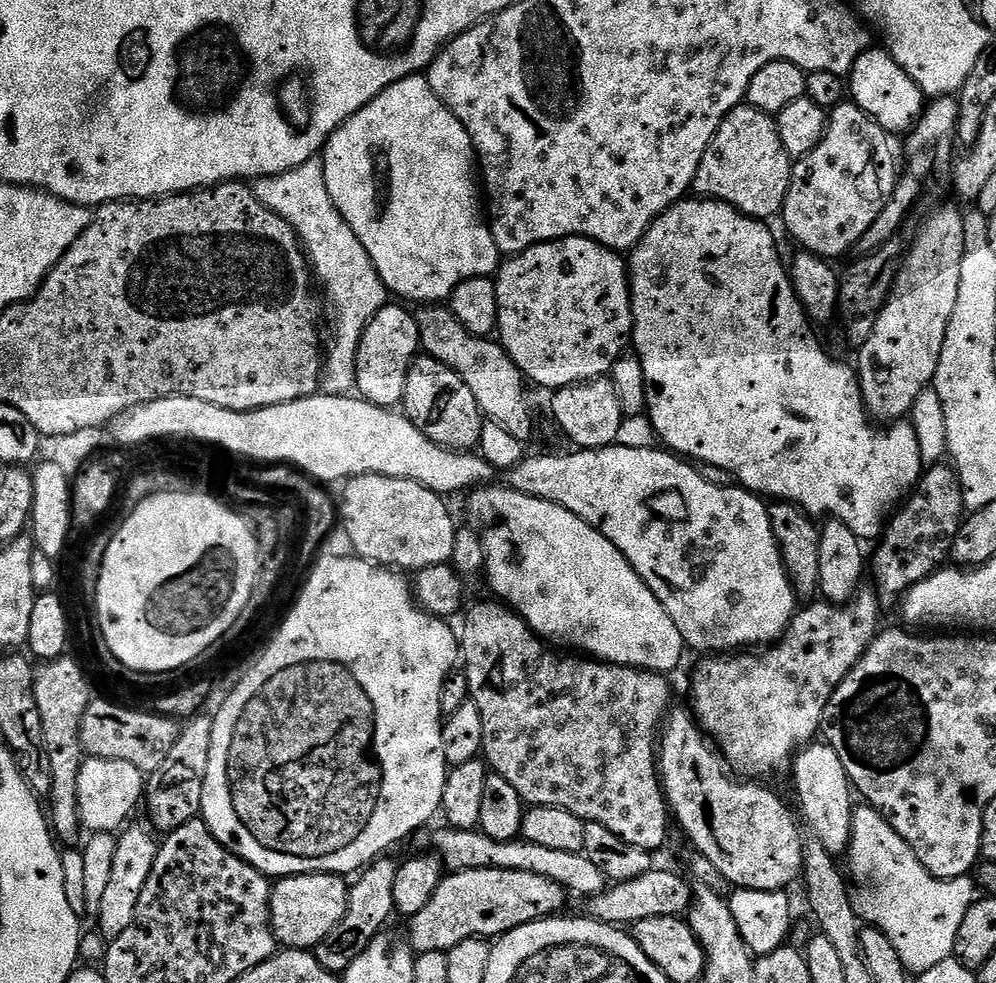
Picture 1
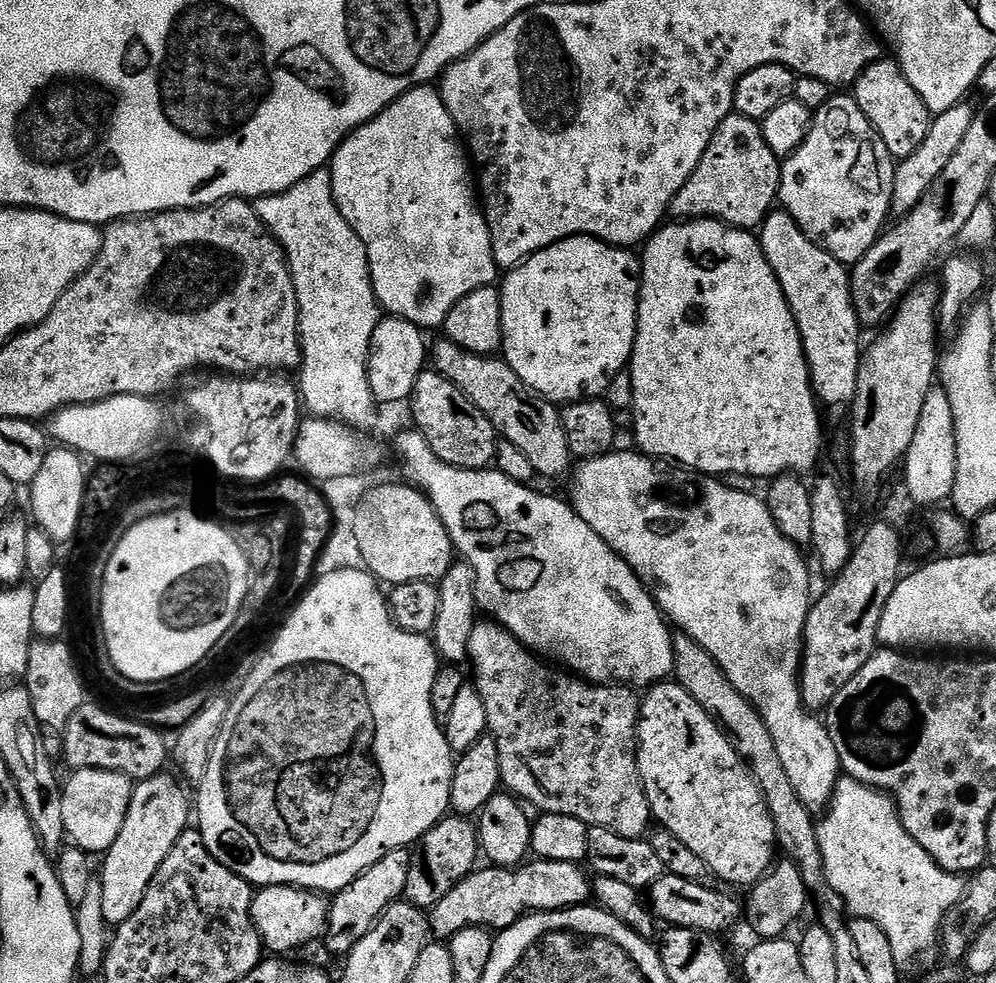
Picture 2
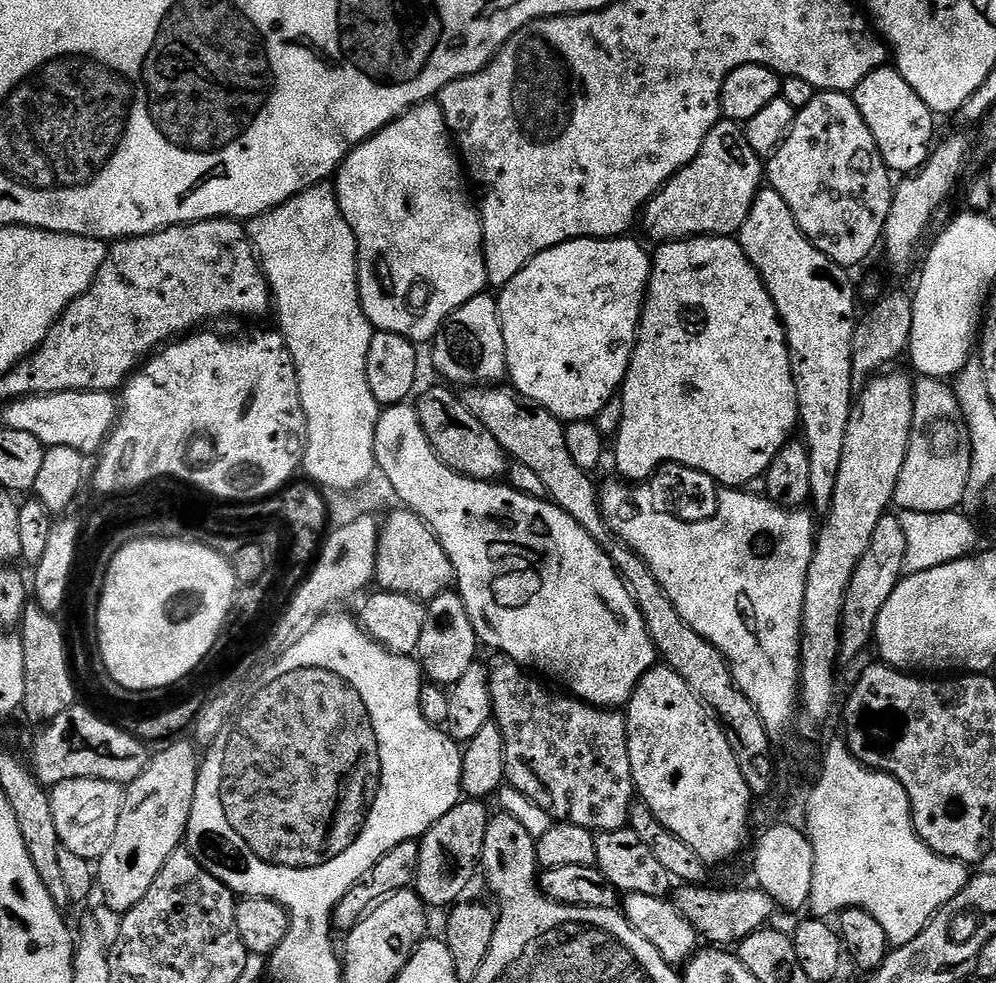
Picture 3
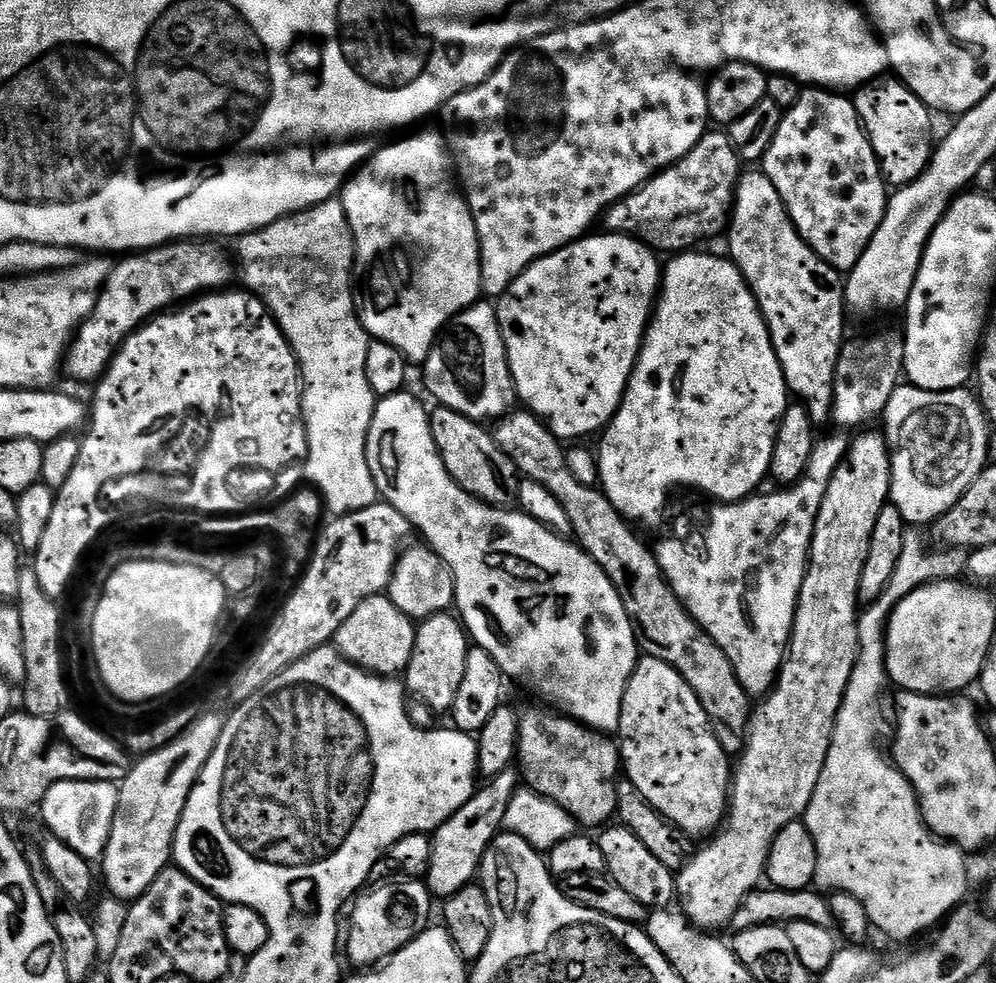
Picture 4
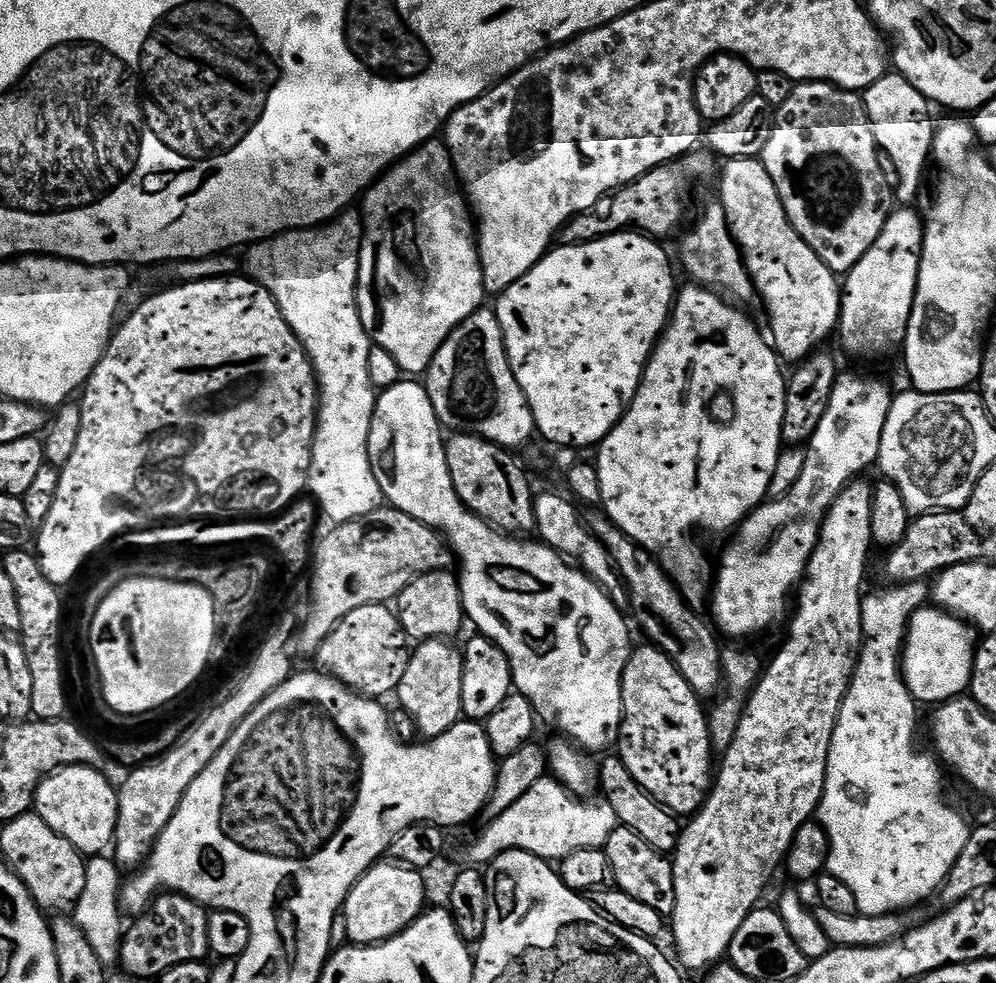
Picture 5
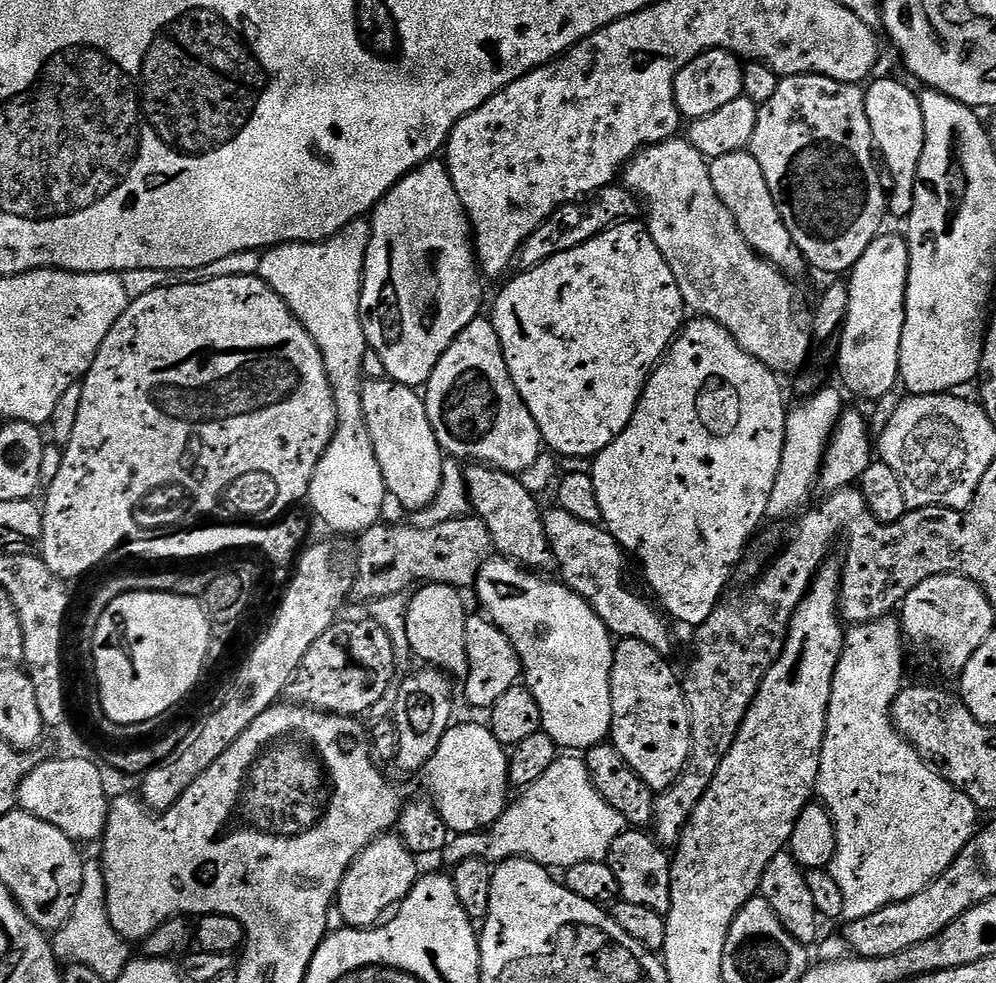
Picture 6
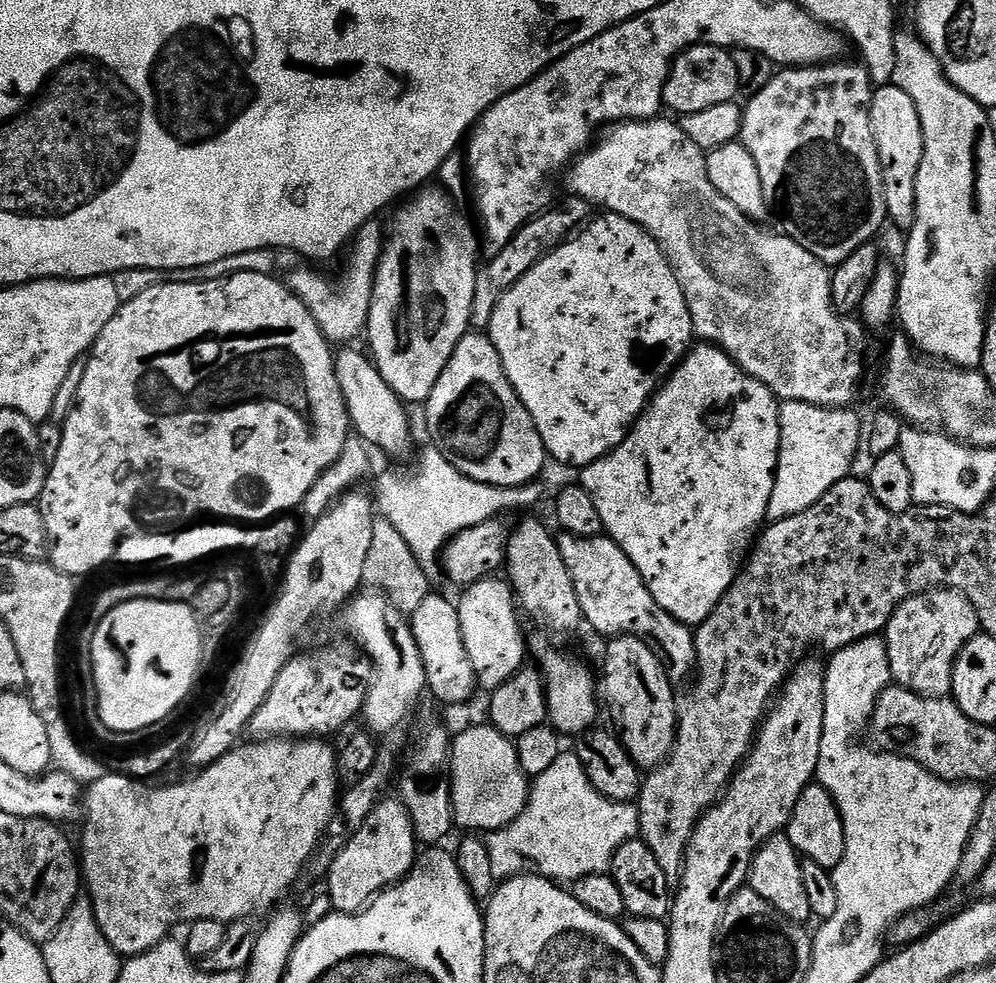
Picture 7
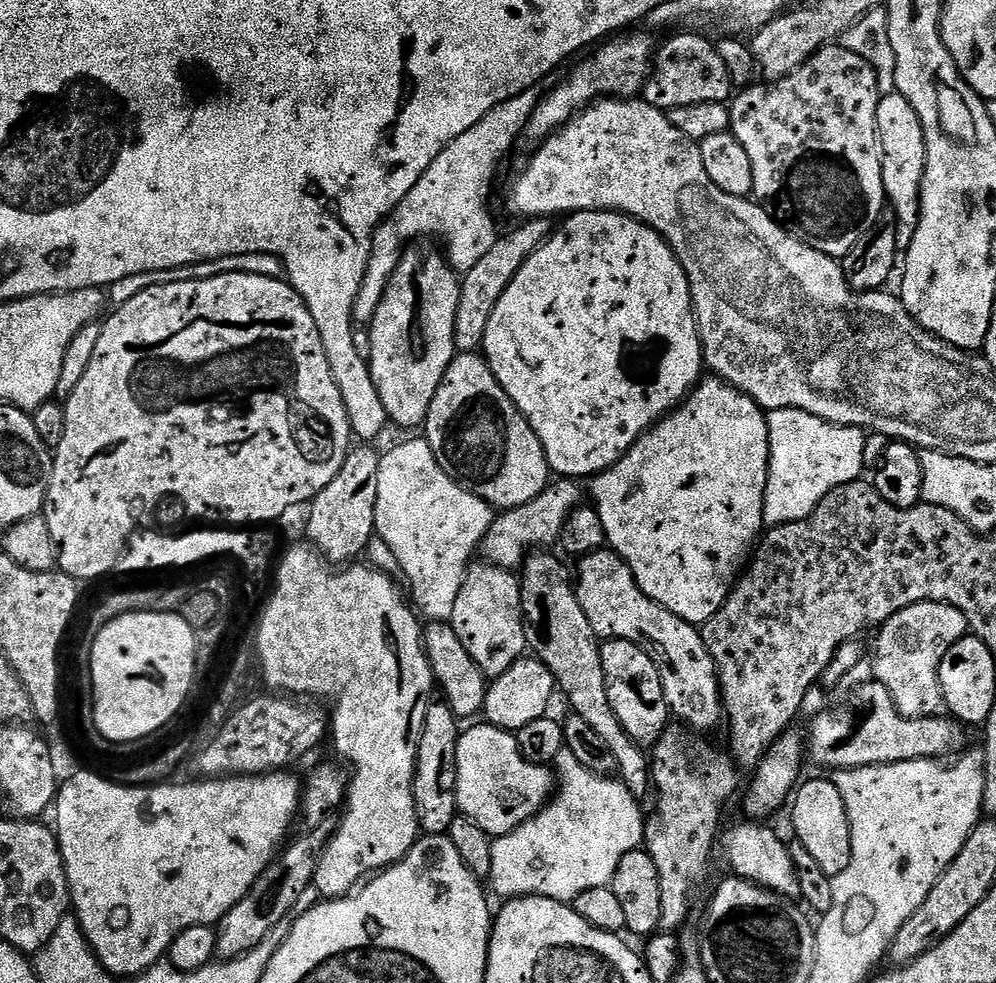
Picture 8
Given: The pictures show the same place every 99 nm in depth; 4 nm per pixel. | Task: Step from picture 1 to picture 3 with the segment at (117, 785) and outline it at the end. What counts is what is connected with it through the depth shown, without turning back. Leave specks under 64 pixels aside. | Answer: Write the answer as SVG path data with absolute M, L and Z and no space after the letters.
M67 779L66 782L53 785L50 798L54 824L63 849L86 861L99 861L114 838L124 801L123 785L104 779Z

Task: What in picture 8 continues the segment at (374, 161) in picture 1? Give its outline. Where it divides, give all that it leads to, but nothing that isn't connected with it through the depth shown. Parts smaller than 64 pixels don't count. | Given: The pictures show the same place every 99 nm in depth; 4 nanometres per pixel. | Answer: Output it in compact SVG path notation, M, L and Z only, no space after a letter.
M416 242L404 249L370 325L373 346L370 367L374 386L378 386L389 421L404 428L419 429L423 425L430 402L434 402L434 394L438 394L438 386L450 362L458 354L454 342L454 318L458 310L461 277L448 263L447 255L428 244L431 243Z

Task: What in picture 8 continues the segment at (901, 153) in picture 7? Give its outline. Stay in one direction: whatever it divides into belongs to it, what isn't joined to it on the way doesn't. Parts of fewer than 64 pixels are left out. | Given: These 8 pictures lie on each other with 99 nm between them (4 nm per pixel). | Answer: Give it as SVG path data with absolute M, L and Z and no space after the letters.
M894 91L888 96L881 96L878 102L876 133L880 139L884 195L890 205L890 211L896 215L898 246L901 250L906 250L918 230L920 221L920 195L926 166L926 138L914 106L906 102L901 92Z

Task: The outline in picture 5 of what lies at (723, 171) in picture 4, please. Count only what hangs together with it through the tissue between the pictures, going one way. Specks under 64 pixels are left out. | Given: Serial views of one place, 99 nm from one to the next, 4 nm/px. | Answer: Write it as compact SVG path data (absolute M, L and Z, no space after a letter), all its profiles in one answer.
M700 151L688 152L680 159L673 160L671 164L655 168L634 183L603 196L593 208L580 212L560 229L559 243L561 245L585 244L591 240L599 240L601 236L613 236L615 232L625 230L635 230L653 238L672 236L676 231L679 233L685 227L684 215L688 212L692 184L698 183L699 180L708 180L711 176L713 179L718 168L717 157L711 151Z

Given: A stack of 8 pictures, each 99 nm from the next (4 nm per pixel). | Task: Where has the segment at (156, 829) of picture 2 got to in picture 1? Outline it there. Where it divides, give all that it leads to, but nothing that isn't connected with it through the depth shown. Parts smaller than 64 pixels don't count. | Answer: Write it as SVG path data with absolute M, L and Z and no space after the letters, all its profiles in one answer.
M136 824L133 828L125 827L119 833L114 850L114 871L110 873L110 882L104 896L102 906L94 914L98 931L106 941L118 938L134 922L134 910L138 906L138 898L142 894L142 886L146 886L146 878L150 878L150 870L154 866L154 858L158 847L158 836L151 827Z

